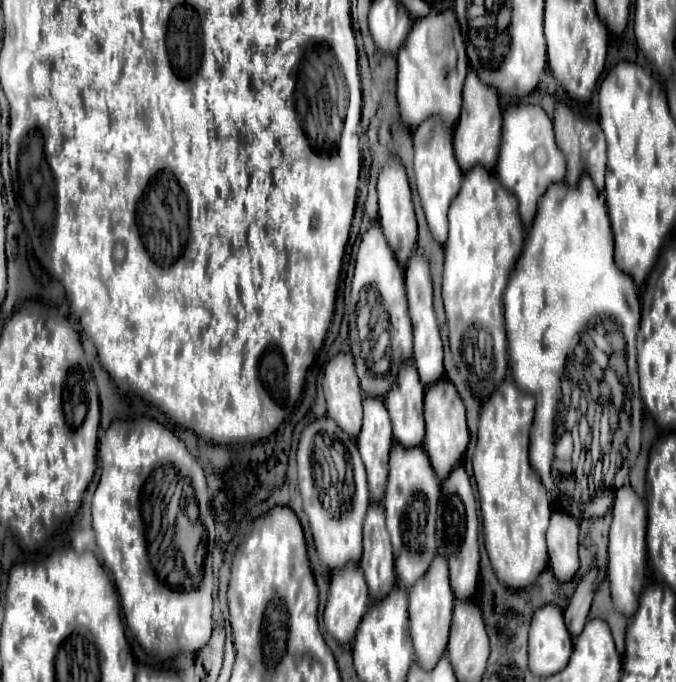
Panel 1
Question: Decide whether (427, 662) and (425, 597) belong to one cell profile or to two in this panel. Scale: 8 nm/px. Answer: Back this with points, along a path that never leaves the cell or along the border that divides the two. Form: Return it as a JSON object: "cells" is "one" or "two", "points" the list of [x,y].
{"cells":"one","points":[[433,643]]}

